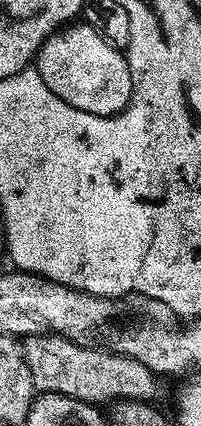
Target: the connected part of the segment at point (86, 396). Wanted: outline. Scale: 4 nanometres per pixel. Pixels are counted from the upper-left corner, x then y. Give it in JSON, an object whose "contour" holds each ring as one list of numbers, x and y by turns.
{"contour":[[39,333,24,338,27,367,31,367,37,393,58,393,98,407,114,401,149,401,155,374,143,363,104,347,77,345,56,333]]}

